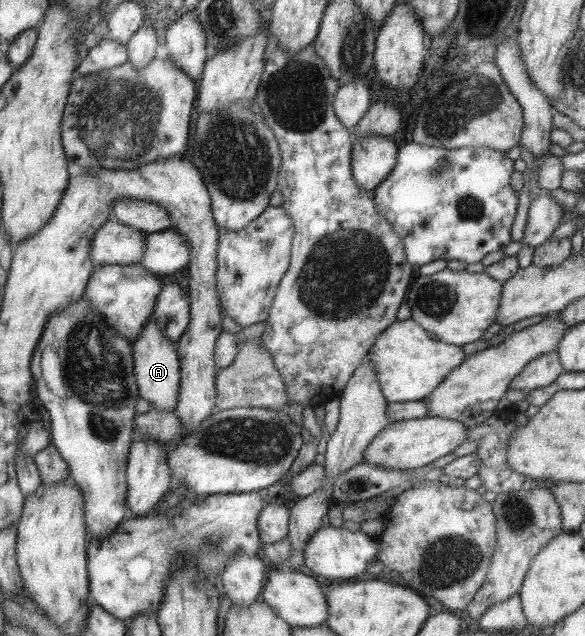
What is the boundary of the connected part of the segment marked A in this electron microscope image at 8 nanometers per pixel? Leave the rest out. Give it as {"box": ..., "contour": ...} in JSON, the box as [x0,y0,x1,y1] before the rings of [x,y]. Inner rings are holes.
{"box":[132,317,181,412],"contour":[[[154,317],[141,329],[138,339],[132,342],[135,376],[138,384],[139,397],[154,403],[154,409],[172,412],[177,404],[180,389],[181,359],[177,343],[170,341]]]}

